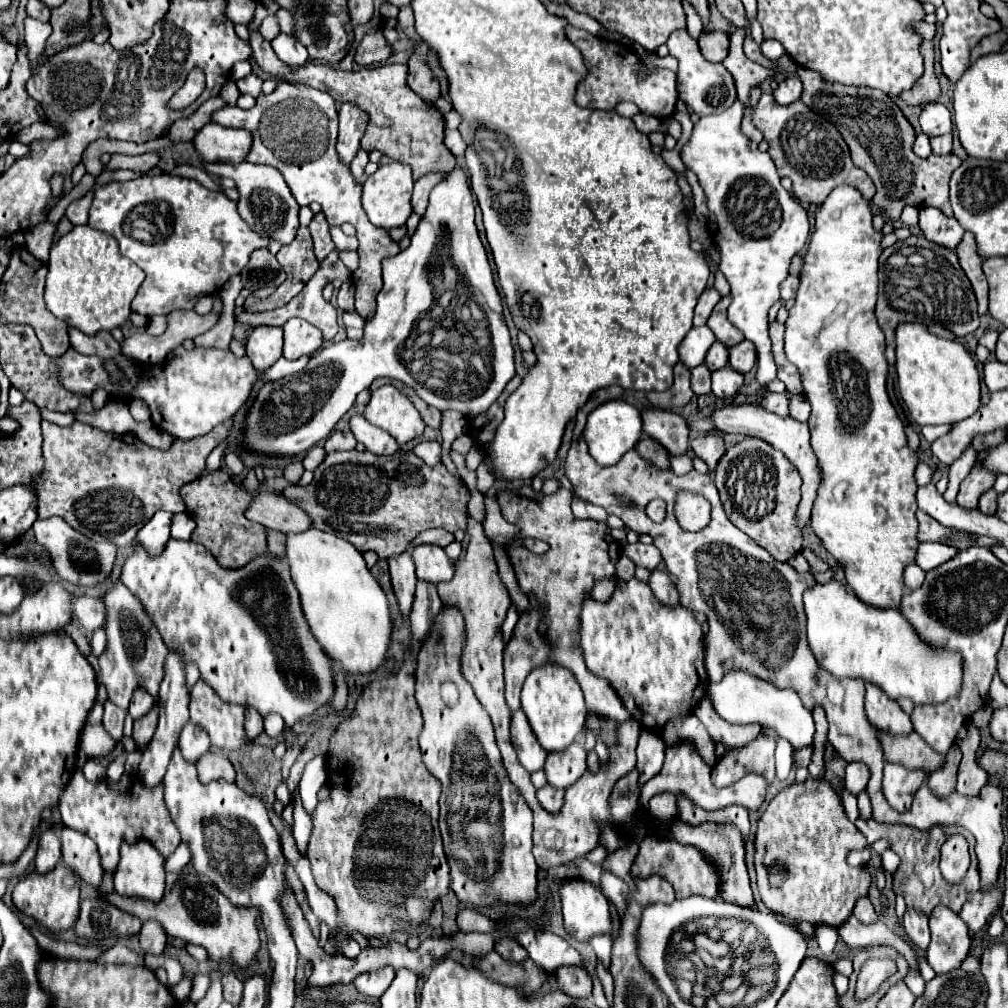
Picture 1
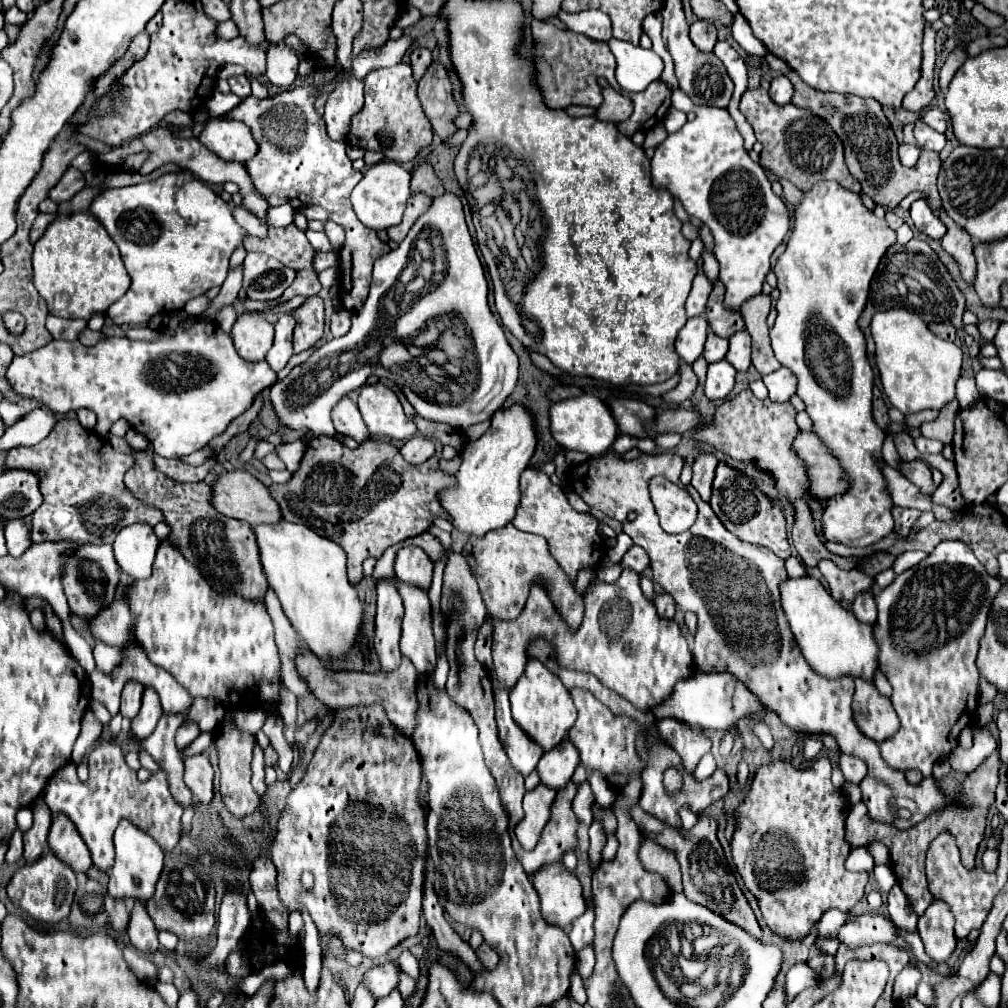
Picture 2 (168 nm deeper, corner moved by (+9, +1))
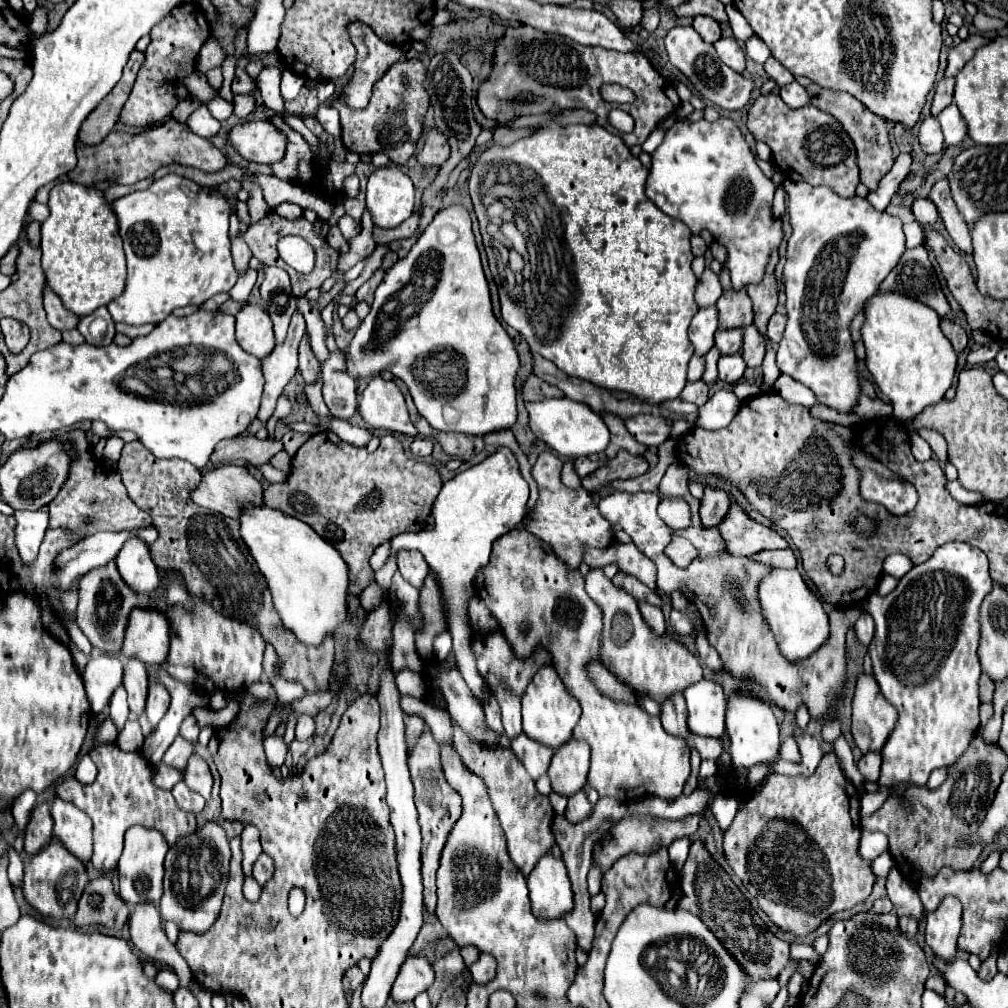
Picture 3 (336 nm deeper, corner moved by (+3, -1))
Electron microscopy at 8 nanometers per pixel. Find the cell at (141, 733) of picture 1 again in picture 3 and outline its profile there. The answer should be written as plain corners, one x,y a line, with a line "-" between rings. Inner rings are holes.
150,682
150,690
148,690
148,700
146,700
146,718
152,724
152,728
162,720
162,716
166,714
170,704
170,694
168,690
158,684
158,682

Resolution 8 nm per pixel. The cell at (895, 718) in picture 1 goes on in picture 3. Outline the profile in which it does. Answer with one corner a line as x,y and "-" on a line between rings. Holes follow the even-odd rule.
860,674
852,698
852,738
856,746
862,752
880,752
896,722
898,710
880,694
876,680

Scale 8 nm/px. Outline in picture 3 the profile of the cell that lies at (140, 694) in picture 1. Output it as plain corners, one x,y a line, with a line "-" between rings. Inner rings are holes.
132,658
126,660
124,666
124,688
128,692
128,704
130,704
130,712
134,716
142,716
144,714
144,706
146,706
146,696
148,696
148,674
144,668
144,662

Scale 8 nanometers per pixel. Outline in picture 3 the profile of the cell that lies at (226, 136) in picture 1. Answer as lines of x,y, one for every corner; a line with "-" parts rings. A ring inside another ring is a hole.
268,120
238,122
228,132
232,148
248,162
274,164
284,156
284,134

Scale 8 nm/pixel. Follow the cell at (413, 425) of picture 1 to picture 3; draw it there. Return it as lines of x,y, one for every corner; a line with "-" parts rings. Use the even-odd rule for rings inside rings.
374,376
370,380
370,384
364,388
364,392
360,394
358,406
360,406
360,416
364,418
364,422
370,428
384,428
384,430
390,430
390,432
406,434
406,436
416,436
418,434
414,424
410,422
410,414
408,414
404,396
402,396
402,392
398,390
398,386
392,380
386,382
380,376

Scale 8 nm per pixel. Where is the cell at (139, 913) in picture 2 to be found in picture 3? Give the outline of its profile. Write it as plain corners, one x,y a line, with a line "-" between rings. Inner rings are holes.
150,902
136,904
132,908
128,926
130,926
130,938
132,938
134,946
146,958
174,968
174,972
178,974
180,984
188,988
190,980
192,980
192,972
190,972
188,964
184,962
184,958
178,954
176,946
168,942
166,932
162,928
158,908

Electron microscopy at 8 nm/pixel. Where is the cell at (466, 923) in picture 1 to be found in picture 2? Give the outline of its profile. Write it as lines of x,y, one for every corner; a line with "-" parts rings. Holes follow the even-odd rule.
574,970
574,976
570,976
570,978
572,978
570,996
572,996
578,1004
586,1004
586,992
584,992
584,988
582,988
582,978
580,978
580,974

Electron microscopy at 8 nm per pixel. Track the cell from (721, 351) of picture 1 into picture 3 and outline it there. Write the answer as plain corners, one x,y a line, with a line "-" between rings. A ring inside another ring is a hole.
738,328
718,330
714,336
714,342
722,356
736,354
736,352
740,352
740,346
742,346
742,330
738,330

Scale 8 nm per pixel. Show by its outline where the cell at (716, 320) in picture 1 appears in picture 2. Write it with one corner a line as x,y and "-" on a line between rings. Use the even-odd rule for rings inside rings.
720,280
714,282
712,294
706,304
706,320
710,330
722,338
730,338
738,330
744,330
744,320
736,310
728,310
724,306
724,284

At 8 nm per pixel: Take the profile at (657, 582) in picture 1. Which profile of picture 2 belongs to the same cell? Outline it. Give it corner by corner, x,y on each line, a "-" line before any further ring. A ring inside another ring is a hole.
658,594
658,596
654,598
654,606
656,606
656,610
658,610
658,614
660,614
662,618
672,620
674,608
676,608
674,598
670,598
670,596
666,596
666,594

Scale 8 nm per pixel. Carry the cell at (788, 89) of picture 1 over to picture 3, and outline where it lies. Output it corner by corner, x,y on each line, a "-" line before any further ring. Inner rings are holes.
792,82
792,84
786,84
780,88
780,98
790,106
790,108
802,108
802,106
808,106
810,104
810,98
806,94
806,90
798,84
798,82

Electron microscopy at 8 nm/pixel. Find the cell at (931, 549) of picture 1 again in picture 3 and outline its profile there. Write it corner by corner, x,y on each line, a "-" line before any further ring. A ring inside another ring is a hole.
892,554
892,556
888,556
888,558
884,560
884,570
886,570
886,574
890,574
890,576
894,576
894,578
902,578
912,566
914,566
912,560
906,558
906,556
902,556
902,554

